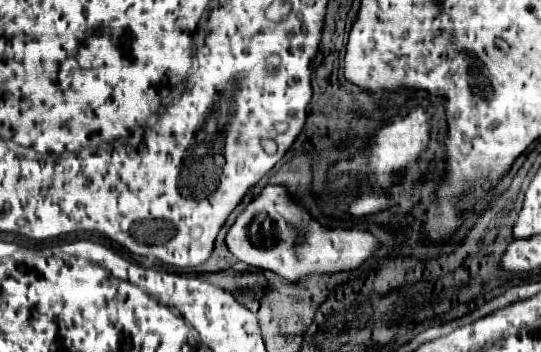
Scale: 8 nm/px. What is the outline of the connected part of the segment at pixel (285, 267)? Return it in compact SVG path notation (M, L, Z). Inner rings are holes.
M264 186L258 196L254 196L248 206L238 214L236 222L226 234L228 250L242 262L272 270L278 276L296 282L298 278L310 274L334 274L342 270L358 268L376 250L376 238L368 232L342 232L326 230L318 222L312 226L312 218L298 208L282 186ZM296 232L304 232L306 240L298 242Z

